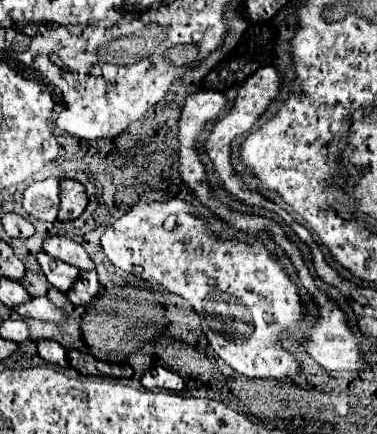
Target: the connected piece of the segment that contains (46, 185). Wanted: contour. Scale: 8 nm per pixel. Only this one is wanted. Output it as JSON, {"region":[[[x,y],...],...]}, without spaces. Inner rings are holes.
{"region":[[[56,177],[30,183],[22,197],[24,211],[40,221],[56,221],[58,205],[60,205],[58,191],[60,191],[60,185]]]}

